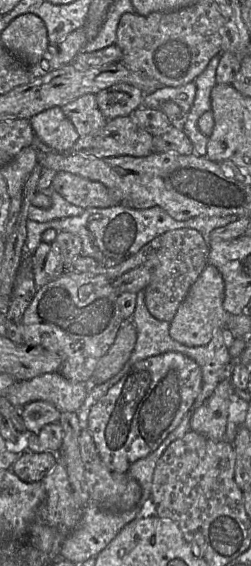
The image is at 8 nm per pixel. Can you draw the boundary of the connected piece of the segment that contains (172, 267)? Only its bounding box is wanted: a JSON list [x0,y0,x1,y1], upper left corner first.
[66,228,208,323]

